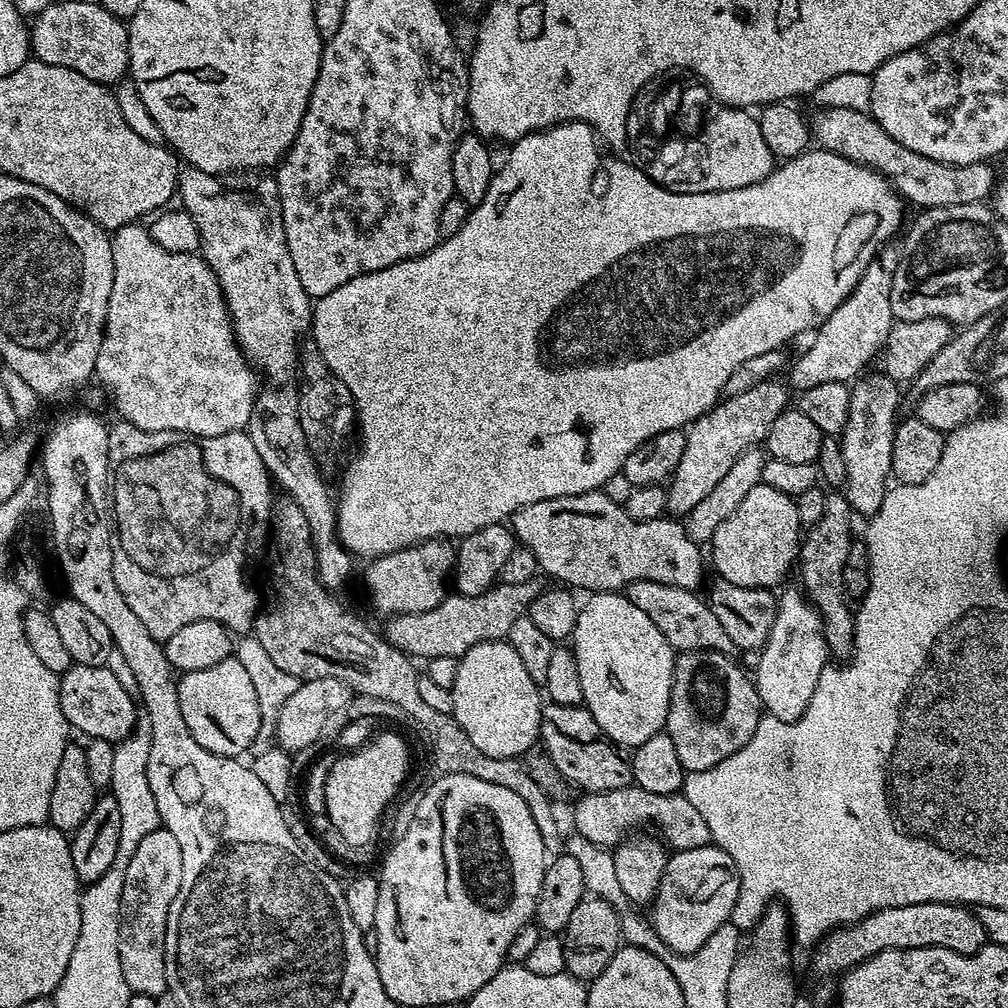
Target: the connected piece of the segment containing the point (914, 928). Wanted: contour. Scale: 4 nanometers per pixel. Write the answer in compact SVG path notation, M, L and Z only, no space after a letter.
M926 902L878 910L856 924L845 924L844 927L837 928L815 945L816 957L813 958L812 964L816 967L818 975L836 978L888 948L927 946L972 956L978 950L982 950L987 943L989 938L984 923L976 917L971 907L946 902Z

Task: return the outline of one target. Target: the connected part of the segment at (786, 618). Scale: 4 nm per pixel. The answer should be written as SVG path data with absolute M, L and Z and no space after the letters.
M799 587L787 588L783 589L784 593L779 593L770 638L764 643L764 647L759 649L760 661L756 664L756 672L754 671L754 683L763 711L784 724L794 724L798 718L802 718L806 706L810 706L810 698L814 698L814 690L818 690L818 678L822 678L822 670L829 663L830 653L824 637L824 623L820 621L820 611Z

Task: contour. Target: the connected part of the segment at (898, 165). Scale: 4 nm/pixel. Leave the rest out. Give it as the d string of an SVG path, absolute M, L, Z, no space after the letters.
M822 108L815 114L817 116L810 120L810 132L823 151L850 158L850 162L881 172L909 205L917 204L917 209L978 204L993 195L998 183L998 175L991 168L991 163L979 160L966 166L943 164L934 162L934 158L926 158L926 154L906 150L906 146L890 138L890 134L886 134L886 130L882 130L882 126L868 112Z

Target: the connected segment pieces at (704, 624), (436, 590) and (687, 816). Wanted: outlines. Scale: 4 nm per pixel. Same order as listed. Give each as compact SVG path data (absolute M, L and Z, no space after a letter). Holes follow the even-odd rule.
M639 580L629 584L626 595L638 610L643 610L650 617L650 622L662 630L662 638L670 642L670 646L677 653L682 652L722 652L725 654L733 651L733 644L726 630L714 618L708 601L703 595L693 590L682 590L678 586L666 586L662 582L646 582ZM700 595L700 596L696 596Z
M444 538L422 540L411 544L409 548L369 559L368 569L364 572L364 584L368 587L373 606L385 612L388 618L434 610L434 606L438 606L438 602L445 598L444 583L447 580L449 583L456 562L456 548L448 544L451 543Z
M629 786L605 792L589 792L581 797L580 801L575 801L576 828L590 843L600 848L615 849L616 845L624 843L629 834L647 829L644 828L647 824L653 824L659 839L669 849L678 852L707 848L712 844L710 826L706 826L701 812L683 794L650 794L650 790Z

